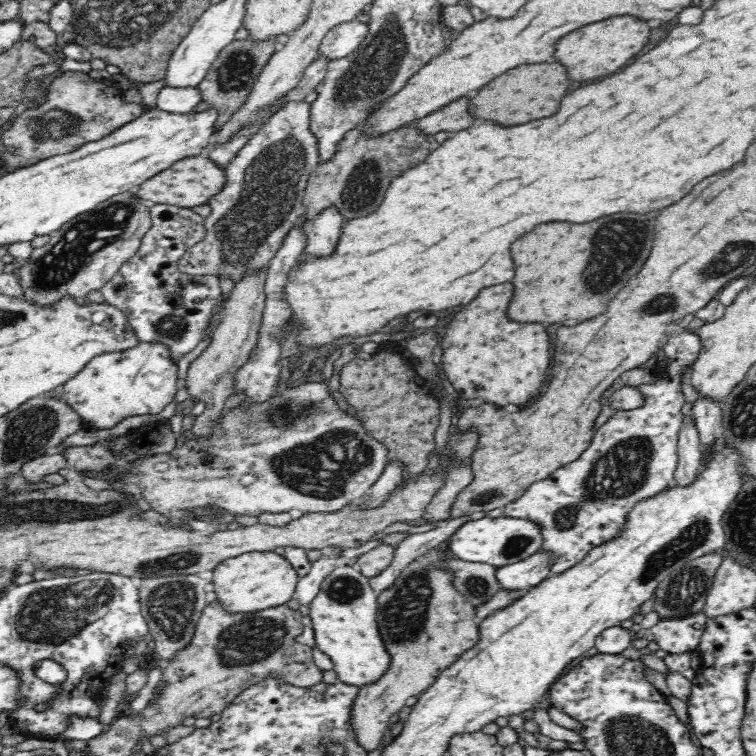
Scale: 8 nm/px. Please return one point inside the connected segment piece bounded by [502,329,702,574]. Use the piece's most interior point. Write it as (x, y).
(634, 455)

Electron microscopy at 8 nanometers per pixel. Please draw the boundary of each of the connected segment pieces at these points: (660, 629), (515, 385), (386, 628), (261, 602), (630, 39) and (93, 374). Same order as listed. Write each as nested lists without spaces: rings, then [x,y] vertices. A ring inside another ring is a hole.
[[[704,609],[683,617],[660,617],[651,632],[659,648],[668,653],[694,651],[705,632],[707,619]]]
[[[512,282],[496,284],[492,288],[484,288],[474,302],[464,306],[446,326],[446,332],[442,336],[442,362],[441,372],[448,386],[456,388],[460,396],[464,398],[486,398],[494,404],[526,404],[530,398],[540,390],[548,376],[548,366],[552,360],[550,354],[550,340],[548,332],[542,324],[536,322],[512,322],[506,316],[510,298],[514,294]]]
[[[445,545],[429,548],[424,554],[403,566],[396,580],[377,595],[377,621],[379,632],[391,656],[390,668],[378,682],[359,689],[349,714],[349,725],[355,735],[356,744],[366,751],[382,746],[382,738],[391,724],[390,716],[399,712],[410,696],[426,691],[443,670],[479,642],[479,627],[474,624],[475,606],[456,589],[454,571],[446,565],[450,558],[453,557]]]
[[[247,552],[234,558],[224,560],[208,575],[209,587],[211,587],[217,598],[220,599],[222,607],[232,613],[237,612],[256,612],[265,608],[285,605],[292,600],[296,584],[299,578],[298,571],[292,566],[292,563],[286,559],[286,555],[270,552]]]
[[[614,16],[610,20],[602,20],[598,24],[584,26],[570,36],[566,36],[562,42],[558,42],[556,58],[568,66],[570,76],[574,80],[592,80],[598,76],[606,76],[616,72],[618,68],[626,66],[636,54],[644,50],[652,34],[652,28],[646,20],[640,20],[636,16]]]
[[[140,343],[134,348],[94,358],[78,378],[64,384],[60,397],[83,419],[89,428],[112,428],[123,419],[141,414],[152,416],[174,400],[178,392],[177,362],[166,343]]]

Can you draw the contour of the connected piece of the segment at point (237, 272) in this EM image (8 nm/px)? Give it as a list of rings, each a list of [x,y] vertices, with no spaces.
[[[290,101],[276,112],[264,126],[255,132],[236,152],[236,156],[224,166],[226,186],[218,192],[209,205],[211,214],[206,217],[206,238],[185,252],[179,260],[181,271],[188,274],[233,274],[234,282],[248,267],[266,267],[281,247],[285,234],[302,216],[304,196],[310,174],[319,164],[317,140],[309,131],[309,105]]]

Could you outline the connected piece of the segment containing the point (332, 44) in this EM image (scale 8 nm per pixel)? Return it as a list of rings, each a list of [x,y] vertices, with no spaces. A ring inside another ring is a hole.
[[[352,20],[328,31],[322,39],[319,54],[330,57],[330,60],[348,56],[354,52],[370,32],[370,21]]]

